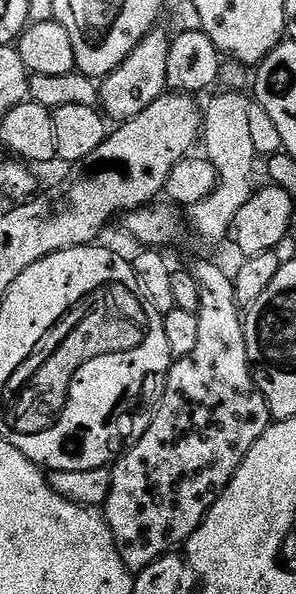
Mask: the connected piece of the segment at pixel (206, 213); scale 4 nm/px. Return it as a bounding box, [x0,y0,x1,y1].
[188,92,259,242]

